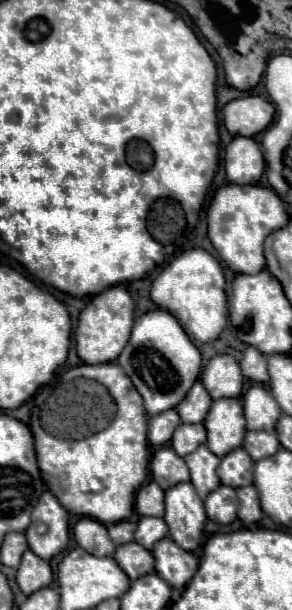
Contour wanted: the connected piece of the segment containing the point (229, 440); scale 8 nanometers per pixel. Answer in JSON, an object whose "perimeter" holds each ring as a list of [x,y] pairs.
{"perimeter":[[[237,398],[215,400],[203,424],[207,428],[207,448],[213,454],[219,454],[219,458],[243,444],[245,418]]]}

